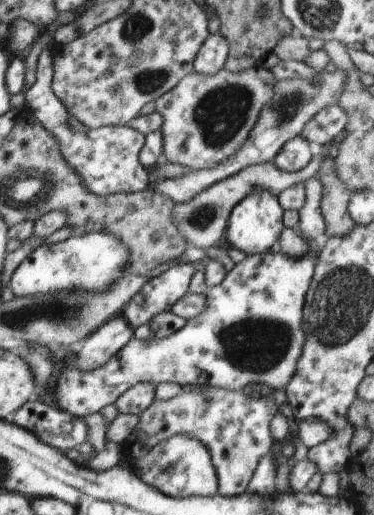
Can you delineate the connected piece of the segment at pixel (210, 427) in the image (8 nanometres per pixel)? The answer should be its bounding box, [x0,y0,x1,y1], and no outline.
[124,386,278,497]

